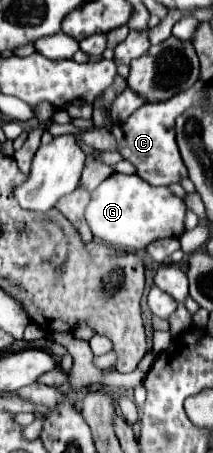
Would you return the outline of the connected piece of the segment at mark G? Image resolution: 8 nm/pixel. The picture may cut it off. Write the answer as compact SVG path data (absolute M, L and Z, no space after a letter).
M111 174L107 176L91 196L85 210L87 222L97 240L125 250L145 250L159 238L181 238L185 234L185 204L167 186L145 184L137 174Z

